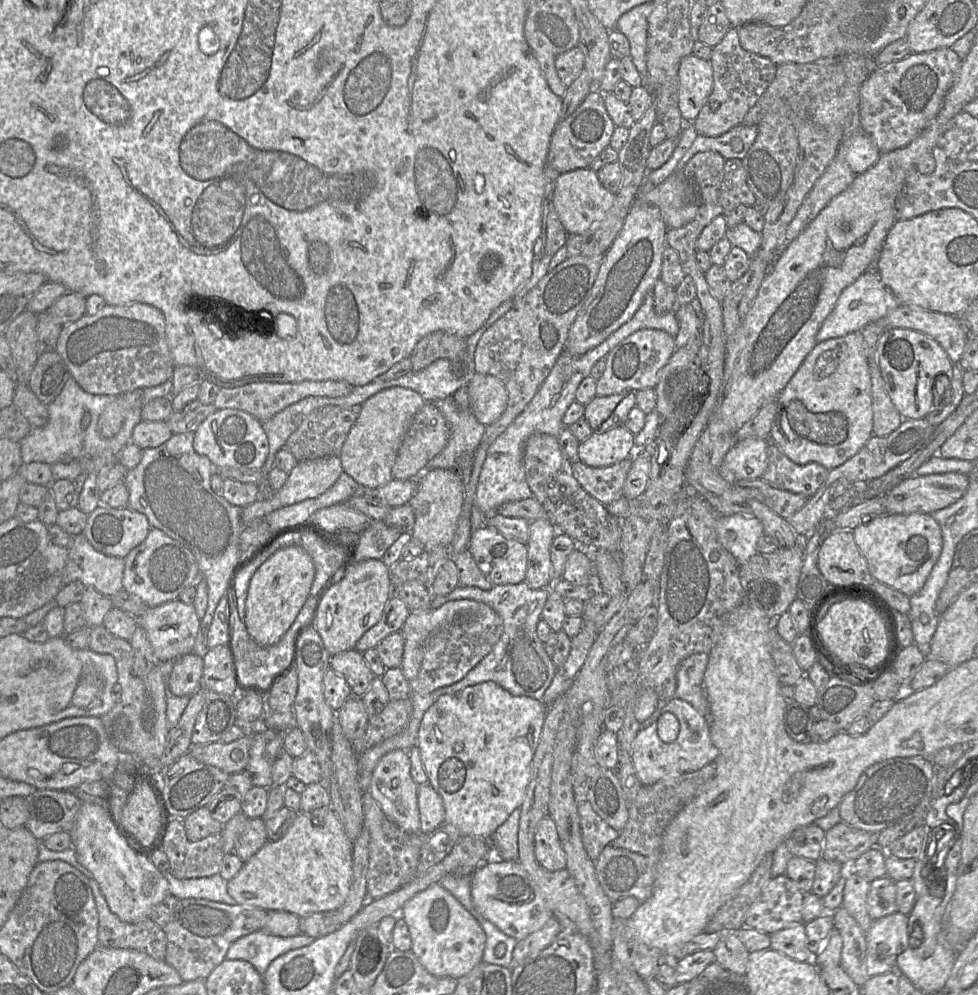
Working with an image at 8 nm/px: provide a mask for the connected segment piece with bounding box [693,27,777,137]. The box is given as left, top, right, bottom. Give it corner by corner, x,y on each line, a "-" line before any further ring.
731,28
712,49
713,89
693,122
698,135
718,137
740,125
775,78
777,65
768,58
746,51
740,44
738,31

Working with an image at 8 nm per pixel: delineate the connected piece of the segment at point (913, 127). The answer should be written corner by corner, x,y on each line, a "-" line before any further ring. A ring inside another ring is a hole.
950,48
911,53
902,60
875,68
860,87
860,128
874,143
880,153
907,146
938,114
944,97
956,79
962,60

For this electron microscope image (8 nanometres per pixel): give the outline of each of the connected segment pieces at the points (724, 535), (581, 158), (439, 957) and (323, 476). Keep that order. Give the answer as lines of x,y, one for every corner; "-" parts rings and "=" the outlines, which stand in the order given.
734,514
717,517
716,533
720,543
740,566
757,554
758,541
764,535
764,528
753,516
=
594,88
580,106
555,128
549,145
547,163
560,174
588,168
600,153
610,146
616,126
607,113
604,96
605,94
=
440,883
430,885
408,900
402,912
410,933
411,951
430,974
459,979
482,962
486,943
484,931
=
328,456
298,462
289,473
282,488
267,499
258,499
256,502
242,508
241,521
243,525
248,525
255,519
264,519
266,515
282,507
320,496
334,485
342,472
343,467
339,456

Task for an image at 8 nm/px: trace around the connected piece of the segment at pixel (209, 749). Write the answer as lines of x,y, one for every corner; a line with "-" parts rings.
252,734
224,743
222,741
205,745
192,745
189,753
199,762
221,769
227,774
242,772
250,758

